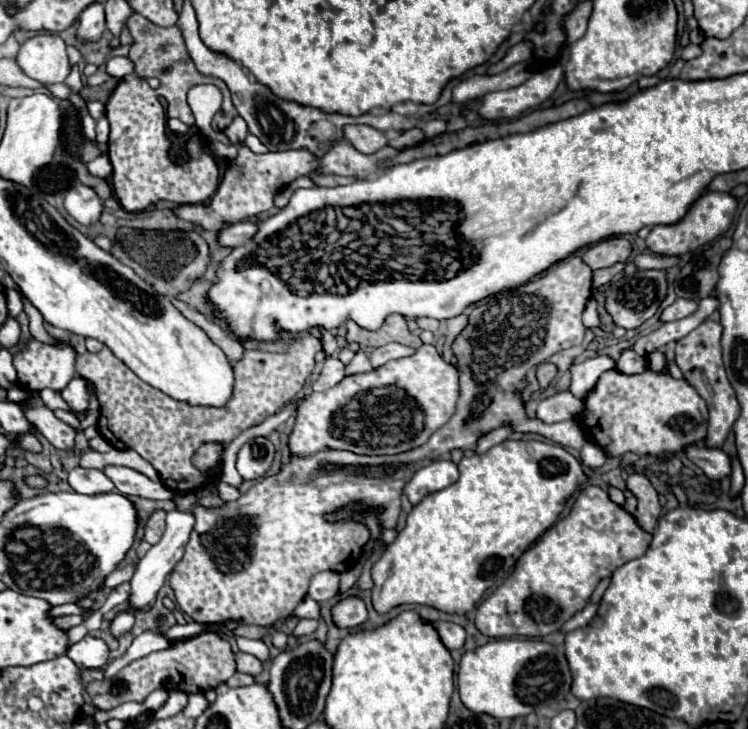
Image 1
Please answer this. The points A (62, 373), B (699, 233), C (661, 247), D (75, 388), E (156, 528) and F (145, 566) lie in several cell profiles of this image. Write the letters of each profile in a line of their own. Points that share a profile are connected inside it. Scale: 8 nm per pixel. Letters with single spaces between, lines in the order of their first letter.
A
B C
D
E
F

